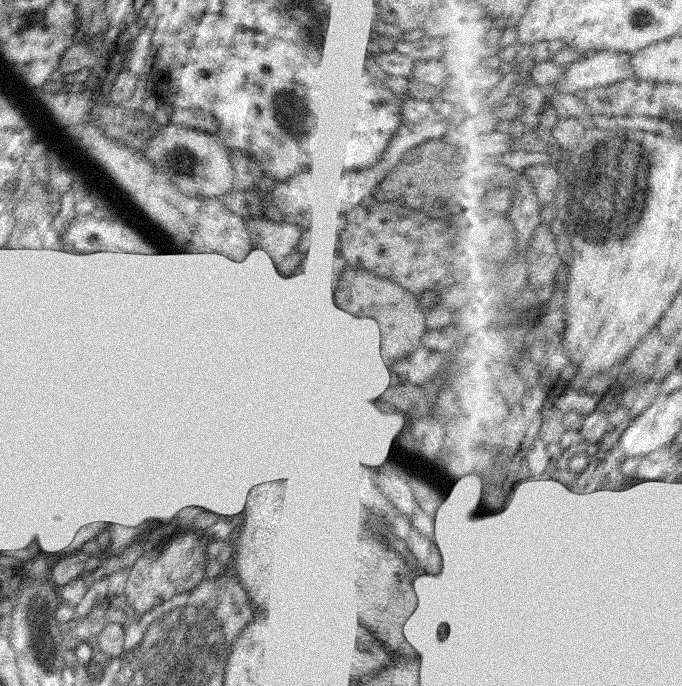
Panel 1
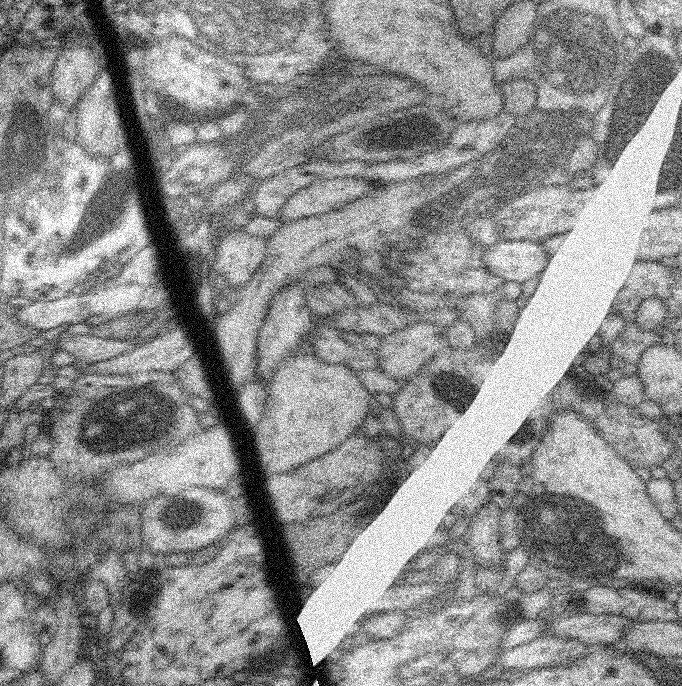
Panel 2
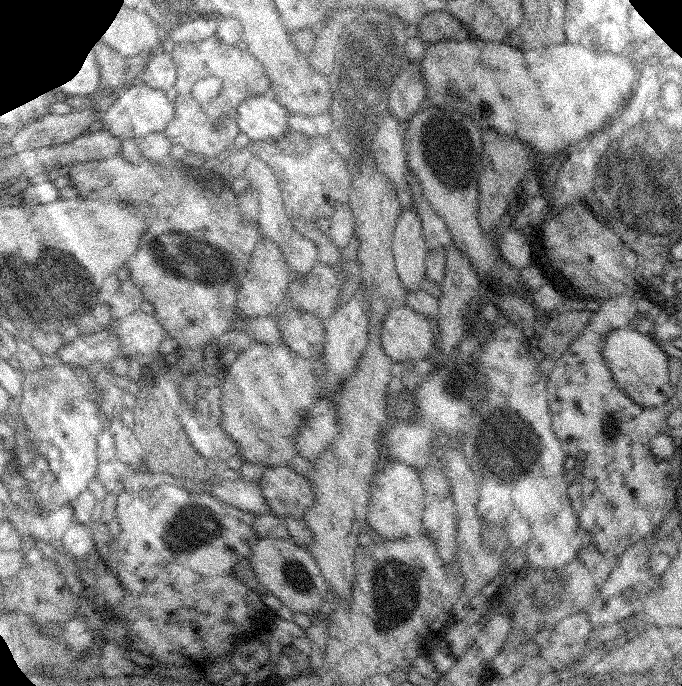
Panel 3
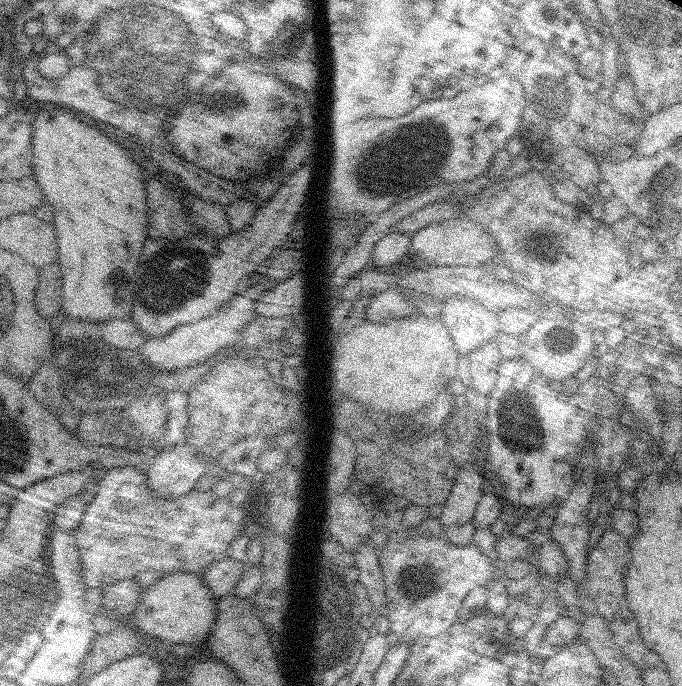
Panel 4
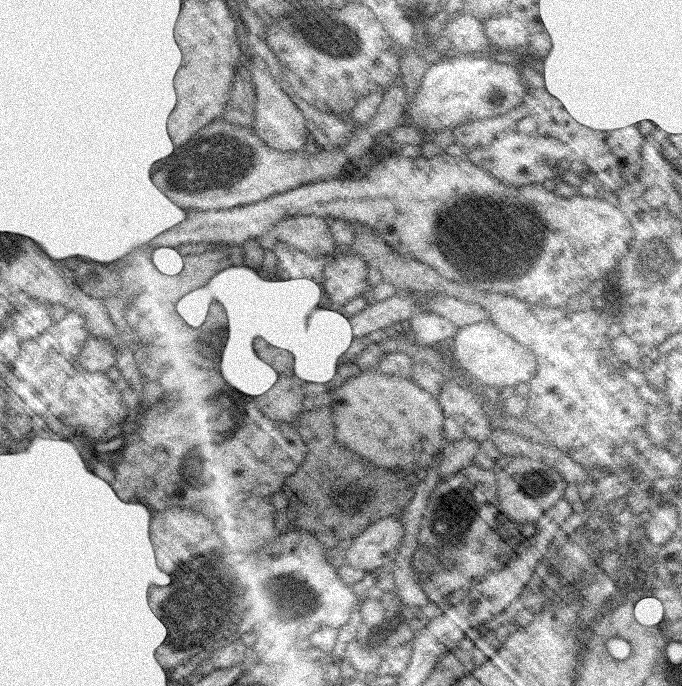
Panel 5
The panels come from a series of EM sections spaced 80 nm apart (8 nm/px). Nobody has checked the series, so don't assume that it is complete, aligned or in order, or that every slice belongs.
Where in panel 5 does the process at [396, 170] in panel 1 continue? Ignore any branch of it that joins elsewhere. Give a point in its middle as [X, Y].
[334, 490]

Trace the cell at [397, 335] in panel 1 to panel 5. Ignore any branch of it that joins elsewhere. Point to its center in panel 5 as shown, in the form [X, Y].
[387, 419]

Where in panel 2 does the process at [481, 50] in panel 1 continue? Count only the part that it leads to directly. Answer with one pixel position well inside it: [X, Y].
[475, 625]

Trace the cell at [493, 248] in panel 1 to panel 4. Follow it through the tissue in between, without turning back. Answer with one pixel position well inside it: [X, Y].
[350, 522]

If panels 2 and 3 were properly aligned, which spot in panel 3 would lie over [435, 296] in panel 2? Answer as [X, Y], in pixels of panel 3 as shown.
[291, 203]

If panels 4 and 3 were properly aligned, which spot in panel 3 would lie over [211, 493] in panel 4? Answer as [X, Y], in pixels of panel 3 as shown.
[228, 140]

